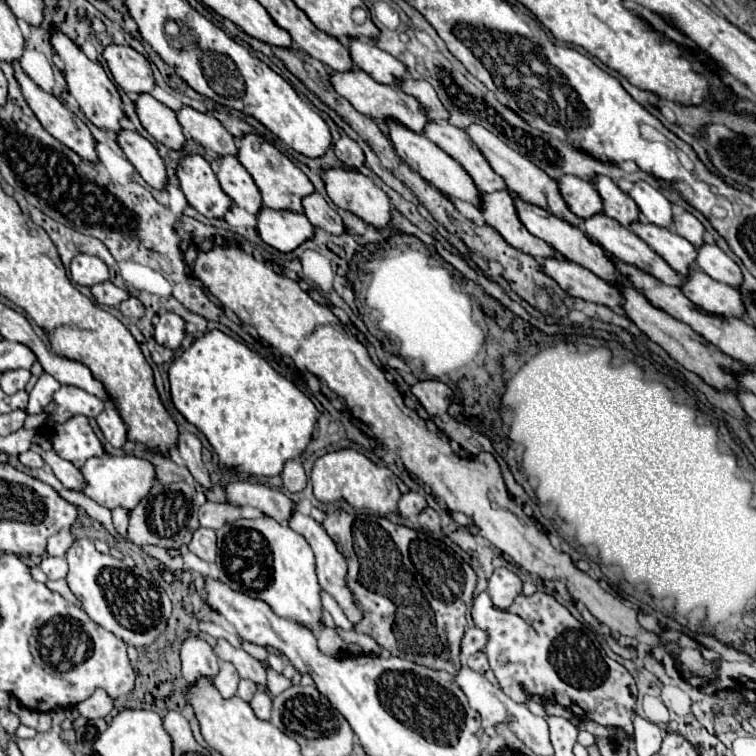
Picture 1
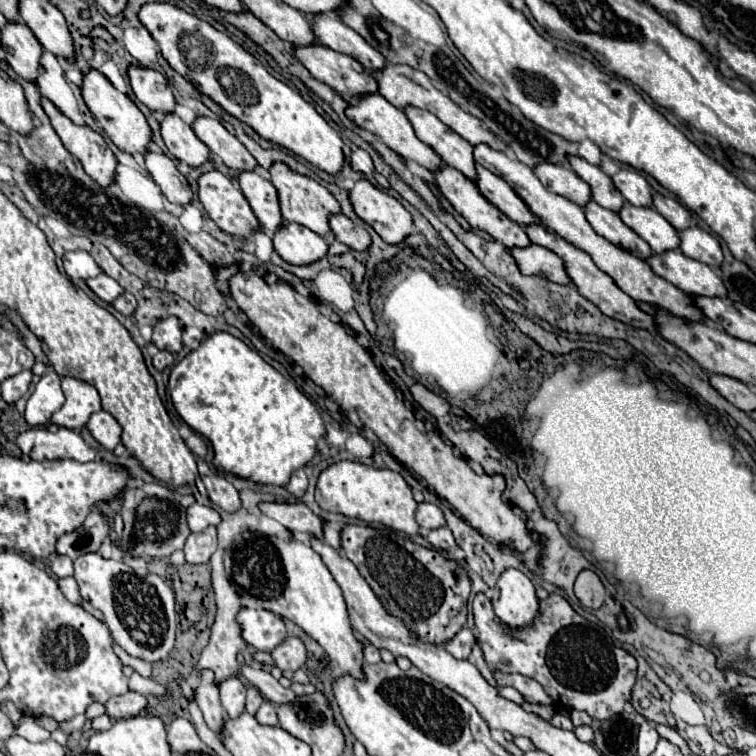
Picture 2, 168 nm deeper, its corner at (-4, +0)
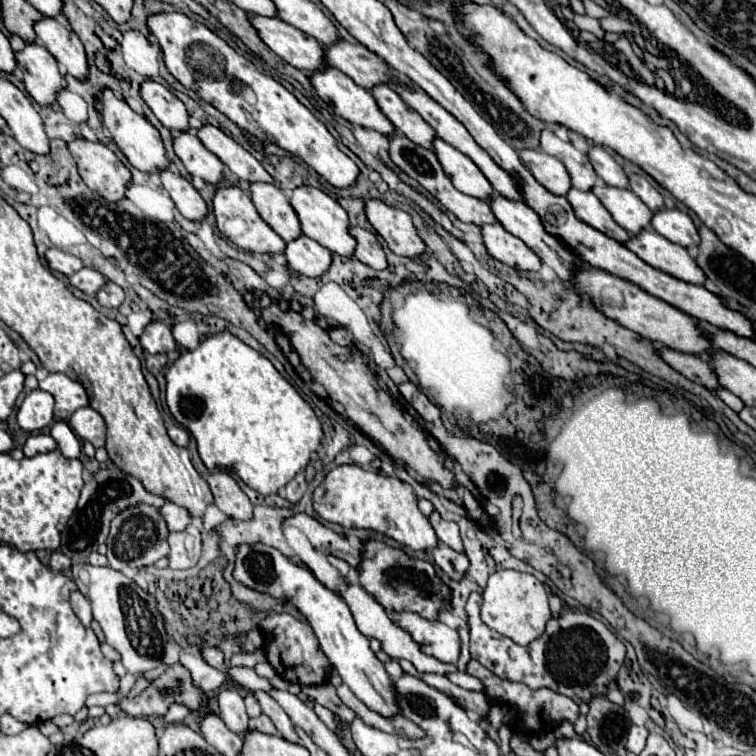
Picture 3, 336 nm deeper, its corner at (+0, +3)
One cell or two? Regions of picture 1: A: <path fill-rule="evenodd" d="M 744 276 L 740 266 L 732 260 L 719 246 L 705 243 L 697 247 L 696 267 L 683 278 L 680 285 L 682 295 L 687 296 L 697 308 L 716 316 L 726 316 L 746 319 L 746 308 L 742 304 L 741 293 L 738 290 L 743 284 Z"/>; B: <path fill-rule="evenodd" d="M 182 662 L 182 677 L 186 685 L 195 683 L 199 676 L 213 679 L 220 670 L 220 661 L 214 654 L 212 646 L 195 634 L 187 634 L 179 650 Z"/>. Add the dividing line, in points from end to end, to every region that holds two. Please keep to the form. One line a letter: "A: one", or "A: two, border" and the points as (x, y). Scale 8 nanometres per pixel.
A: two, border (695, 267), (699, 267), (714, 279), (727, 283), (737, 289)
B: one

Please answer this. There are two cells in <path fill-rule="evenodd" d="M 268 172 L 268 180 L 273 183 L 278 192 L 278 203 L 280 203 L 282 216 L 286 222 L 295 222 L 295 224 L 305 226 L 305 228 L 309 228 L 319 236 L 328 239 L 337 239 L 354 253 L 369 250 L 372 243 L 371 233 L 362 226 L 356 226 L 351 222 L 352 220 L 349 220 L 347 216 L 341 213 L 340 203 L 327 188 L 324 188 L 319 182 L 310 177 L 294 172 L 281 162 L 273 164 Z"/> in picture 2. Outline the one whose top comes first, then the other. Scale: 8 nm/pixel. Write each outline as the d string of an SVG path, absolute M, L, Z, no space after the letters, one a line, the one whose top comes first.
M281 162L273 164L268 172L268 180L273 183L278 192L278 203L280 203L283 219L286 222L295 222L295 224L305 226L305 228L309 228L309 230L319 236L328 239L333 238L334 232L332 232L329 225L330 216L341 214L342 211L340 203L335 199L335 196L319 182L294 172L294 170Z
M342 213L330 216L329 225L334 232L333 238L345 244L354 253L366 252L372 243L371 233L351 221Z

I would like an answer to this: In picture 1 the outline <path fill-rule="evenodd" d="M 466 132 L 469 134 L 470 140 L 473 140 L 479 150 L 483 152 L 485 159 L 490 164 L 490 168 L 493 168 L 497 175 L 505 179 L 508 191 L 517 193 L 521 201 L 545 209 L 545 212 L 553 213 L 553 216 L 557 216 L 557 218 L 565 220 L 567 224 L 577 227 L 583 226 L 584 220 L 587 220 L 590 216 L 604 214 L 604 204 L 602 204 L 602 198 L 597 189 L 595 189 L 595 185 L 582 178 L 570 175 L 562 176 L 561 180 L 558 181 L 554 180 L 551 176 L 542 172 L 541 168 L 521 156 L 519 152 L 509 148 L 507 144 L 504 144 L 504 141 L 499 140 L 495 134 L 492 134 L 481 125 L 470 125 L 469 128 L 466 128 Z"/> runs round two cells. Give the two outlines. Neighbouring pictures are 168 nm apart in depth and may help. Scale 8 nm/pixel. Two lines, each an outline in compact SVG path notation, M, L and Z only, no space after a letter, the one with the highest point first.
M470 125L469 128L466 128L466 132L469 134L470 140L473 140L477 147L479 147L479 150L483 152L485 159L490 164L490 168L493 168L497 175L505 179L508 191L517 193L521 201L525 201L527 204L534 204L539 208L545 209L545 212L553 213L553 216L565 220L567 224L577 227L583 226L584 219L570 212L570 208L561 194L558 181L546 175L545 172L542 172L541 168L538 168L533 162L521 156L519 152L509 148L507 144L504 144L504 141L499 140L495 134L492 134L492 132L489 132L481 125Z
M562 176L558 180L561 194L570 208L570 212L587 220L590 216L603 213L602 198L595 185L577 178L577 176Z

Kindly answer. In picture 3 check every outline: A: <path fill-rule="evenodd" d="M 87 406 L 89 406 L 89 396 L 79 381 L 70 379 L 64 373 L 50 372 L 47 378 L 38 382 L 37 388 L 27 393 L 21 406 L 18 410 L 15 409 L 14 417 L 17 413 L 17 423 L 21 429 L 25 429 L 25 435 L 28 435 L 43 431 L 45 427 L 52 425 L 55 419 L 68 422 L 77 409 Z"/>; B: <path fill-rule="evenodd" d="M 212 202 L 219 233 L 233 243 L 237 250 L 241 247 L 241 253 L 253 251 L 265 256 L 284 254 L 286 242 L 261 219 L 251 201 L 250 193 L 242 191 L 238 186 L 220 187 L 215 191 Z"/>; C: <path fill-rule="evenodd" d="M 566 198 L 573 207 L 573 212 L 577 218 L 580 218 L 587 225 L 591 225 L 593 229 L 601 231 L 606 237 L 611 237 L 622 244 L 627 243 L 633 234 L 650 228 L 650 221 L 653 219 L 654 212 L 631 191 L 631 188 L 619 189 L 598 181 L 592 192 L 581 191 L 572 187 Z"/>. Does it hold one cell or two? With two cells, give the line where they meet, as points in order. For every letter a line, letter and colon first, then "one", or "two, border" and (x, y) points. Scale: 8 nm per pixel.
A: two, border (37, 386), (46, 390), (54, 399), (53, 416), (55, 418)
B: one
C: two, border (591, 192), (598, 198), (612, 218), (630, 235)

